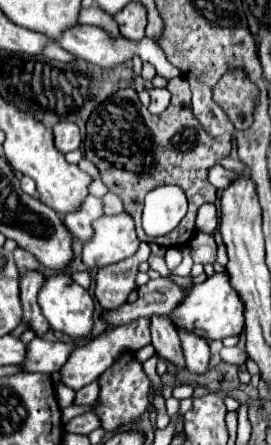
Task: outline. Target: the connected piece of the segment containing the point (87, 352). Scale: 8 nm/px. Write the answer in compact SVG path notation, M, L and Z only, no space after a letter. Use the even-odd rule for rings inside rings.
M137 319L137 323L129 323L125 327L117 327L111 331L103 331L101 335L97 335L95 339L89 339L87 343L79 345L73 355L67 359L67 363L61 367L61 381L71 387L73 391L79 391L81 387L89 385L91 381L95 381L105 369L109 369L113 365L113 361L117 357L121 357L121 353L125 351L137 351L141 347L145 347L147 343L151 343L151 335L149 335L149 323L147 319Z

